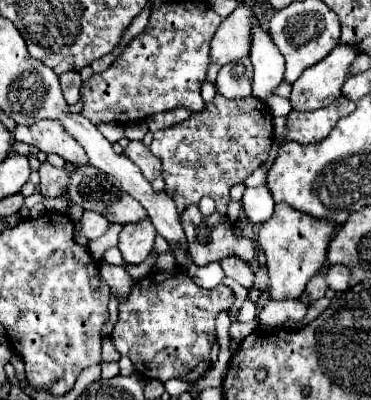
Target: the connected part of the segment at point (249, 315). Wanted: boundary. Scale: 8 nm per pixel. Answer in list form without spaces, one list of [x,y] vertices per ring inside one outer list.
[[[246,299],[239,310],[238,321],[241,323],[250,322],[256,319],[260,311],[260,308],[255,306],[249,299]]]

